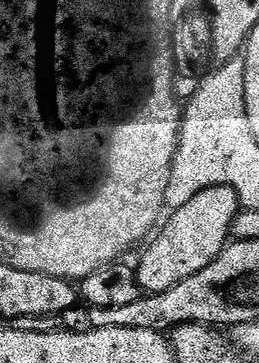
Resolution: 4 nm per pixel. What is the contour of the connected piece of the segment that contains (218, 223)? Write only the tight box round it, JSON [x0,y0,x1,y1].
[135,186,241,294]

